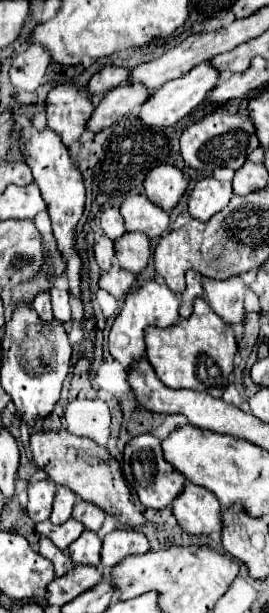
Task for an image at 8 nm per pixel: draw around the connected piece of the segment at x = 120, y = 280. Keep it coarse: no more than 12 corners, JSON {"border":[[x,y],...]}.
{"border":[[116,262],[102,272],[98,286],[122,300],[130,292],[136,274]]}

